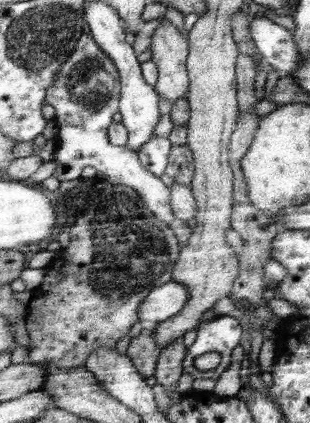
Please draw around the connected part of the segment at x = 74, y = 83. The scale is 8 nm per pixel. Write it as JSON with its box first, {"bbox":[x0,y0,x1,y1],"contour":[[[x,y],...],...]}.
{"bbox":[46,32,175,223],"contour":[[[86,32],[62,66],[54,87],[50,87],[46,94],[47,103],[55,109],[53,121],[59,129],[55,138],[58,152],[53,160],[56,164],[53,176],[60,182],[81,179],[82,170],[93,167],[104,184],[133,187],[154,216],[164,223],[173,223],[175,215],[170,203],[170,188],[144,167],[136,151],[114,145],[109,140],[109,128],[114,123],[112,115],[120,110],[120,97],[120,71],[113,59],[98,47],[91,33]]]}

